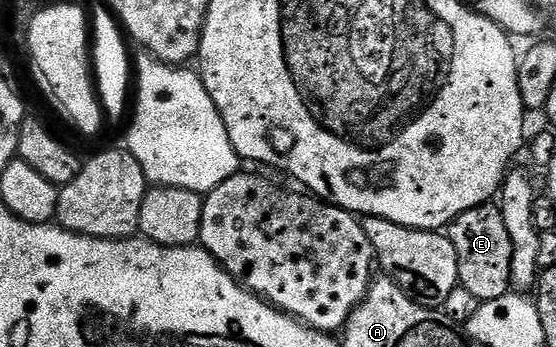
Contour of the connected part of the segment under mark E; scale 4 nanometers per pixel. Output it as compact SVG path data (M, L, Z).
M495 203L480 204L463 212L450 225L450 239L458 258L459 287L470 290L482 302L508 295L514 284L510 230L507 216Z

